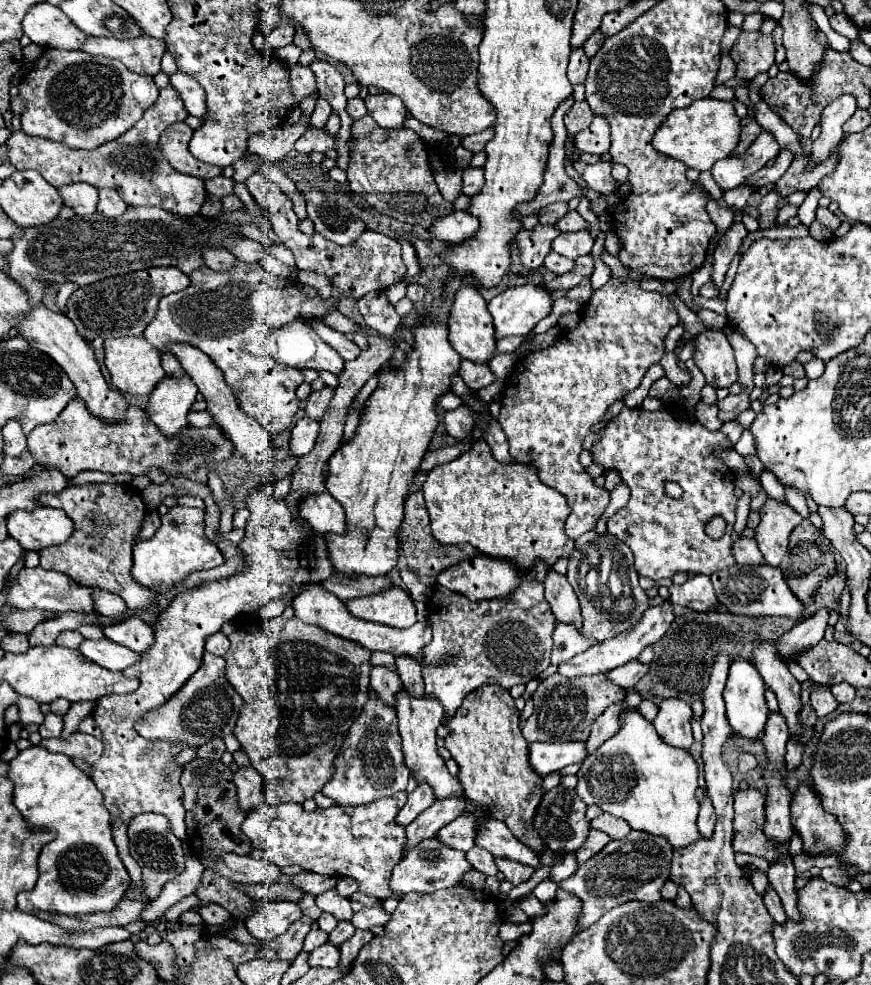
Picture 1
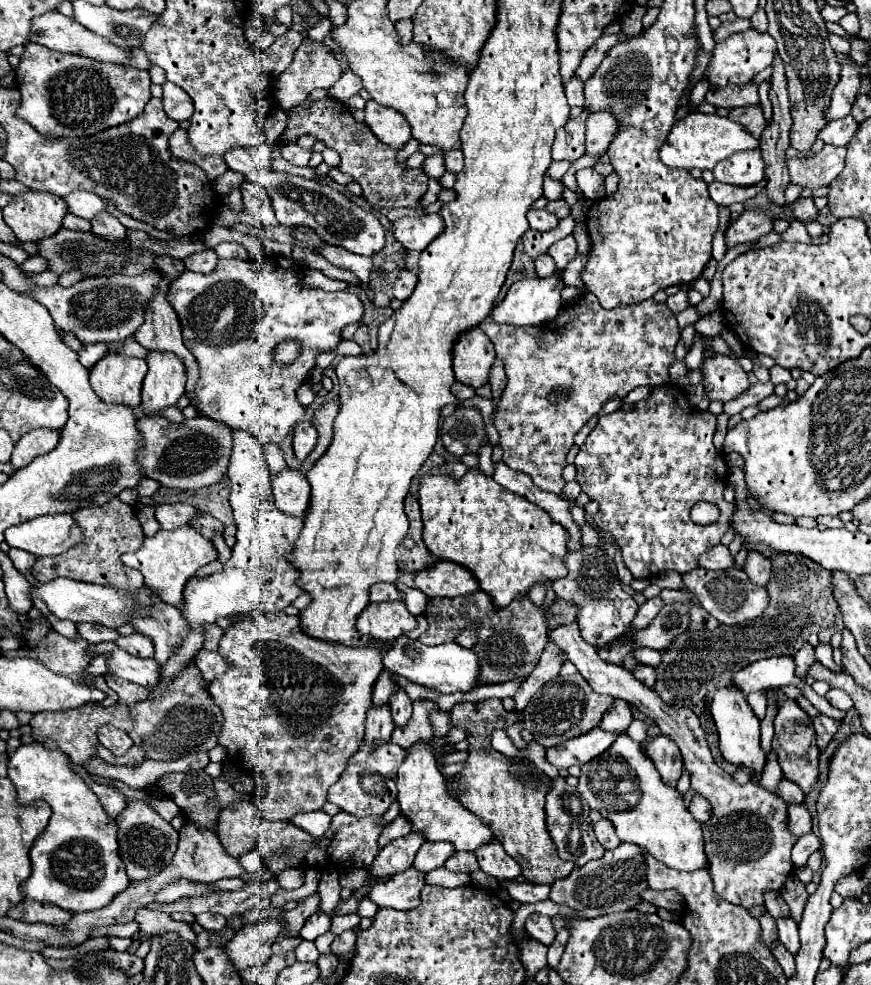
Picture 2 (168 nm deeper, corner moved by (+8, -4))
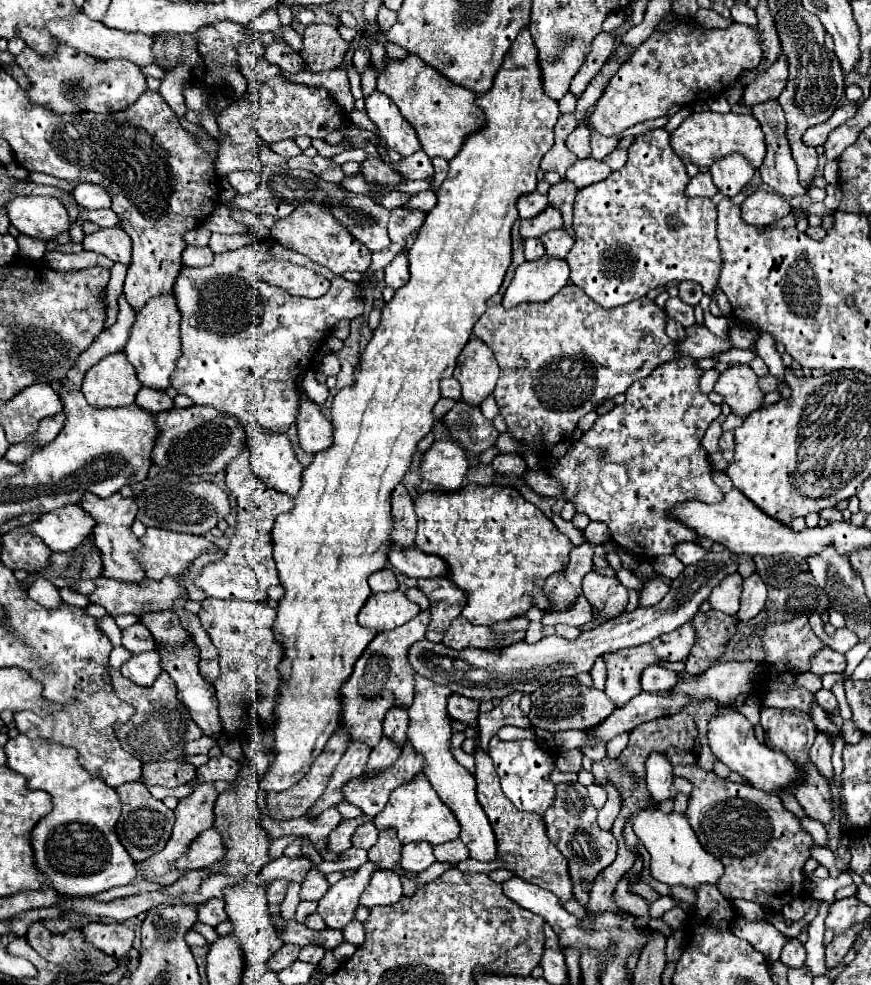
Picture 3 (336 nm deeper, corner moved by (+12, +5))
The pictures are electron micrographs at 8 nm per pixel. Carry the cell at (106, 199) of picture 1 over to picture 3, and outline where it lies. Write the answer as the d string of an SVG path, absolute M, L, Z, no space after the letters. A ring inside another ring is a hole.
M120 226L100 228L92 234L86 234L82 246L84 250L92 250L92 252L108 256L112 262L130 264L130 248L132 248L130 236L122 232Z

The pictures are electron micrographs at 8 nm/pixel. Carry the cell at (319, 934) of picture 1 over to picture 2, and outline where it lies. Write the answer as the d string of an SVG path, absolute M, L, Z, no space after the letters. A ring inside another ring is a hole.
M302 941L294 949L294 953L296 953L298 961L306 961L306 963L316 963L318 957L320 957L320 953L318 953L318 949L316 949L316 945L312 941Z

